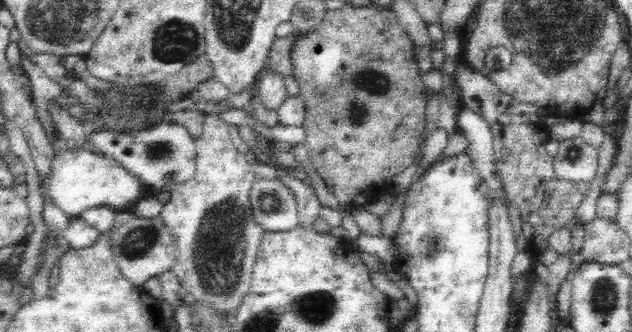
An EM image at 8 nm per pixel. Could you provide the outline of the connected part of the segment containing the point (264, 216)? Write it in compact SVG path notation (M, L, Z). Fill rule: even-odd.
M259 178L251 186L250 203L254 221L266 231L283 231L297 226L299 216L294 195L271 178Z

